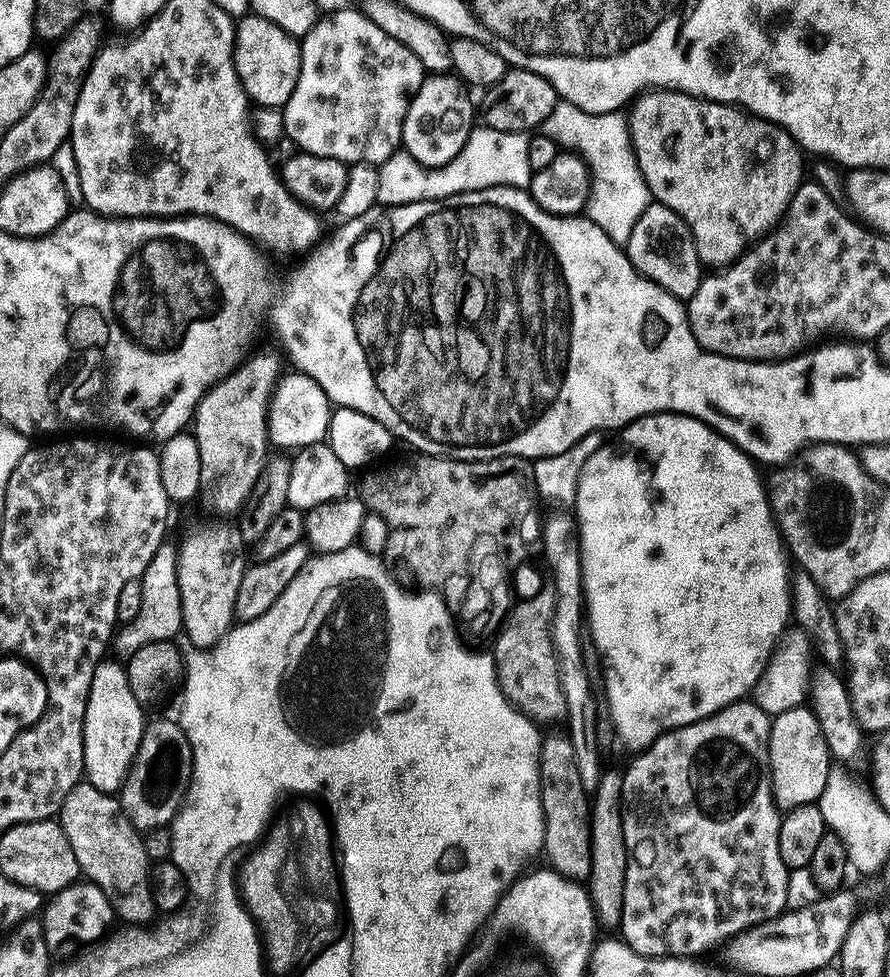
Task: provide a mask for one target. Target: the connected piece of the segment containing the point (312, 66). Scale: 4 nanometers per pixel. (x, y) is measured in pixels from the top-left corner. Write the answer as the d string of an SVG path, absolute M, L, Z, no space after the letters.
M344 8L341 12L334 13L333 16L321 15L316 25L299 41L299 45L300 73L298 74L298 82L294 86L294 94L290 94L287 104L282 109L287 139L289 141L292 139L297 144L295 147L299 151L309 152L311 156L341 160L343 164L349 166L353 164L375 164L379 166L386 163L401 147L400 135L402 134L404 119L408 113L409 99L420 89L420 84L424 81L426 75L422 62L418 62L418 58L414 58L414 54L410 54L410 50L406 50L406 46L402 46L402 42L390 38L390 34L386 34L386 30L377 26L370 17L364 15L363 11L356 9L355 12L352 8Z

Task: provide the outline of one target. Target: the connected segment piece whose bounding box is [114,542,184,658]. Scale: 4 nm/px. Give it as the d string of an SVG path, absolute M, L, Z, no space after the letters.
M165 542L158 546L154 558L150 558L150 566L146 566L142 582L142 610L138 612L138 618L134 622L123 625L115 633L114 648L122 656L120 658L129 658L139 647L146 646L147 643L164 640L162 628L182 628L184 619L182 618L182 606L180 605L180 582L176 567L178 565L178 548L171 542Z

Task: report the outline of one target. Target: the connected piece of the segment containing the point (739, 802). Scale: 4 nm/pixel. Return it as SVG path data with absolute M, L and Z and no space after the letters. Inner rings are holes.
M745 698L734 704L727 704L721 712L707 716L705 720L674 728L671 732L657 736L639 753L640 769L636 772L636 784L625 783L623 793L621 826L624 831L625 850L631 863L624 874L624 905L618 929L620 934L624 934L623 943L629 944L638 954L653 958L696 958L701 955L699 952L708 952L718 946L720 948L741 933L775 921L775 916L788 908L786 886L790 869L782 862L782 854L778 854L778 830L782 812L781 809L776 809L778 797L772 792L772 771L768 753L771 729L770 716L751 699ZM716 912L732 912L732 916L728 916L728 920L720 920L720 924L712 924L712 920L716 920Z

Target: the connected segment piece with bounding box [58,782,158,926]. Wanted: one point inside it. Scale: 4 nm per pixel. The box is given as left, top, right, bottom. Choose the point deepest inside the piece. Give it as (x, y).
(110, 850)

